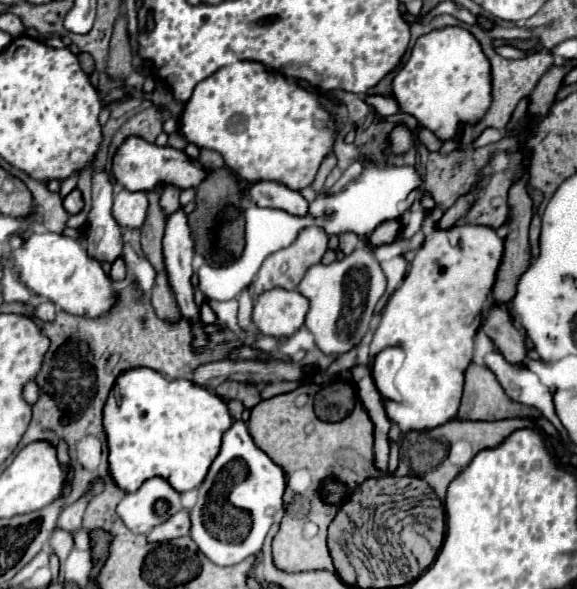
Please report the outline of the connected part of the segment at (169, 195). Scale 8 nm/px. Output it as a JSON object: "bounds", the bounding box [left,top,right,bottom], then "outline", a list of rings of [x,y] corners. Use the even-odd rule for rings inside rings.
{"bounds":[160,184,180,214],"outline":[[[168,184],[166,190],[164,190],[164,194],[162,194],[162,198],[160,198],[160,204],[162,204],[162,208],[164,208],[166,214],[172,214],[176,208],[180,208],[178,196],[180,196],[180,188]]]}

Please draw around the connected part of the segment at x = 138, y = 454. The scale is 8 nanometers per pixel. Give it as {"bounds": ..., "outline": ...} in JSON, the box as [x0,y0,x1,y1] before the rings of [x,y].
{"bounds":[102,368,232,494],"outline":[[[128,368],[118,376],[110,390],[102,424],[108,440],[108,472],[120,490],[136,492],[148,478],[160,476],[182,494],[202,484],[212,460],[220,452],[222,434],[232,426],[232,416],[214,392],[190,380],[168,380],[150,368]]]}

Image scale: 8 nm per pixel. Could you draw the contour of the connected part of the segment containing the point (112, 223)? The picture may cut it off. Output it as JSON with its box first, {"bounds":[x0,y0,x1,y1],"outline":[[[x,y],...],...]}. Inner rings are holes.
{"bounds":[64,170,122,264],"outline":[[[98,170],[92,176],[92,208],[88,212],[88,228],[66,228],[64,235],[86,240],[86,252],[98,262],[114,264],[122,256],[120,232],[122,228],[112,216],[114,184],[106,170]]]}

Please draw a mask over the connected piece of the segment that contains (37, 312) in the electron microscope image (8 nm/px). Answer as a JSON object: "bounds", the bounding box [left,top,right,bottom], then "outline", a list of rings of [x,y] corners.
{"bounds":[34,302,56,322],"outline":[[[40,302],[38,306],[34,306],[34,316],[42,322],[52,322],[56,314],[56,308],[52,302]]]}

